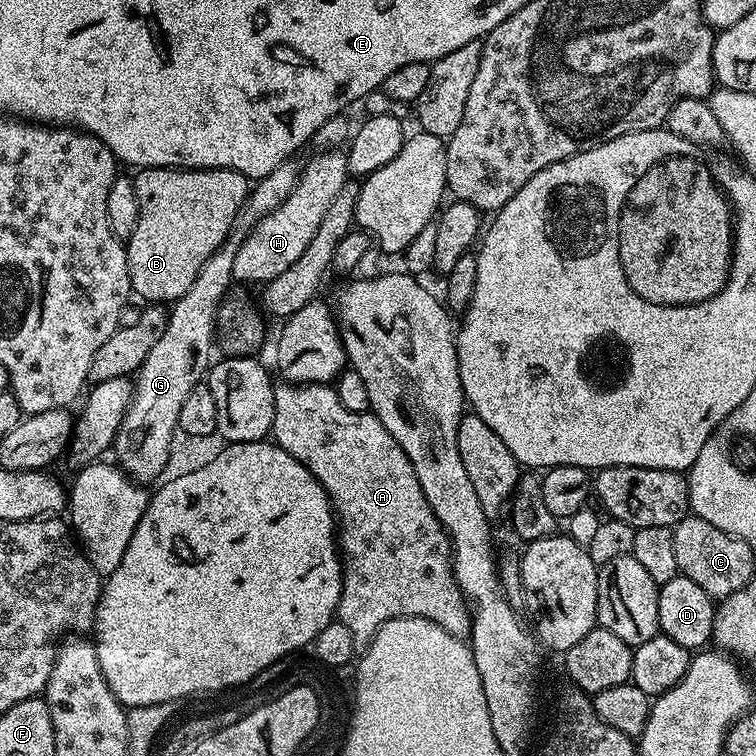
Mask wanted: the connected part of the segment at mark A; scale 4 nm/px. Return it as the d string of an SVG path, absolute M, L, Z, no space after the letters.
M280 382L275 385L276 393L274 394L274 418L272 419L271 439L286 454L298 458L314 478L326 490L328 501L332 504L335 523L338 525L338 555L340 563L344 569L342 582L342 594L340 595L340 605L336 608L336 616L346 626L350 626L350 634L354 634L357 642L371 641L376 635L376 631L385 624L387 620L393 620L395 616L421 616L427 620L433 620L442 630L450 634L464 638L472 631L472 617L470 615L469 605L460 593L460 588L456 585L456 578L452 574L452 541L448 539L448 533L444 531L443 526L438 522L438 518L428 505L428 502L422 494L422 486L418 486L418 478L414 474L414 466L410 466L410 458L406 458L406 450L394 442L394 434L382 426L382 422L371 410L366 412L355 412L346 410L346 406L340 400L335 387L327 384L289 384Z

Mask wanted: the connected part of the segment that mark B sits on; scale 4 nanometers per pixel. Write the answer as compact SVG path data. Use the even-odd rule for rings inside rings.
M142 168L135 173L134 190L138 194L138 206L140 207L138 226L134 226L134 234L126 241L132 291L137 297L140 295L144 302L174 302L179 296L186 294L186 290L190 290L190 282L194 282L194 278L198 278L198 270L202 270L206 258L210 258L210 254L214 254L222 246L224 239L235 228L236 216L240 213L240 207L244 205L244 199L247 198L250 191L250 181L247 176L229 168L197 168L195 170Z

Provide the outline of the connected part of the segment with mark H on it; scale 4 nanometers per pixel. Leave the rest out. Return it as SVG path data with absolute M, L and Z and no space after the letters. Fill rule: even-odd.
M320 150L315 154L317 156L309 158L308 165L304 164L299 169L297 184L290 194L290 198L286 198L286 202L282 202L282 206L278 206L273 212L266 214L266 218L262 218L259 224L248 233L248 237L242 242L238 254L234 254L233 281L260 280L259 282L267 282L272 280L278 274L282 274L282 270L286 270L286 266L298 262L298 258L302 258L302 250L306 250L310 238L314 238L314 234L318 234L318 226L326 214L326 209L330 206L330 201L338 194L338 190L342 190L342 186L350 178L350 173L343 151Z

